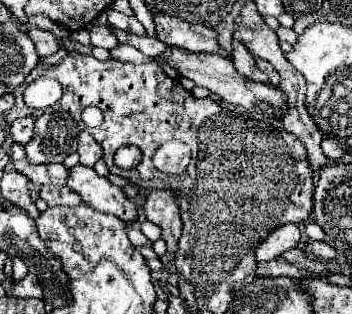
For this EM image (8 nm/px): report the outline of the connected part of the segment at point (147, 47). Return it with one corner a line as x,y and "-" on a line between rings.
111,27
111,31
115,33
115,37
121,41
121,43
127,43
127,45
133,45
133,47
137,47
139,51
143,51
145,55
149,55
149,57
159,57
163,51
167,51
167,45
163,43
163,41
159,41
159,39
155,39
155,37
137,37
137,35
131,35
131,33
127,33
127,31
119,31
119,29
113,29

